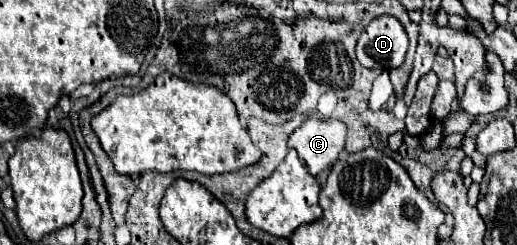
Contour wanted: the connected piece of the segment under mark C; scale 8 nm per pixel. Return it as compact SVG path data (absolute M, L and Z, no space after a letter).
M306 119L288 139L288 147L298 151L300 161L312 175L318 175L326 167L338 161L346 143L346 125L338 119Z

